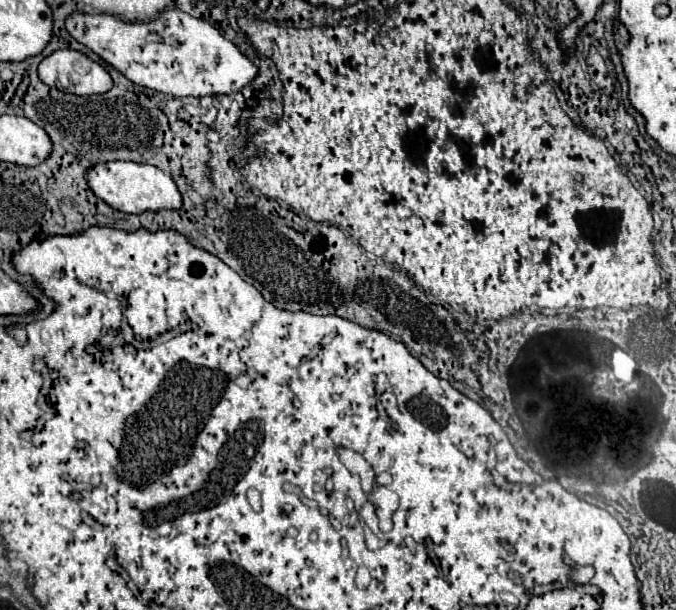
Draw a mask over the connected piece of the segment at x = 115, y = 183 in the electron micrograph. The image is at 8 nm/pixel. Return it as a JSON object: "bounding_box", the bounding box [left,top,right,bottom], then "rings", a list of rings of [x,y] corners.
{"bounding_box":[87,162,181,214],"rings":[[[105,162],[97,164],[87,172],[87,184],[97,198],[107,202],[111,208],[123,214],[143,214],[143,212],[159,212],[159,210],[179,210],[181,192],[171,176],[151,164],[135,164],[135,162]]]}

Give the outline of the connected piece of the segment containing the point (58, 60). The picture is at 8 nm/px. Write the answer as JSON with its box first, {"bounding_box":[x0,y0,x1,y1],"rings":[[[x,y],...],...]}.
{"bounding_box":[39,50,113,96],"rings":[[[57,50],[39,64],[39,78],[51,86],[77,96],[105,94],[113,88],[109,72],[75,50]]]}

